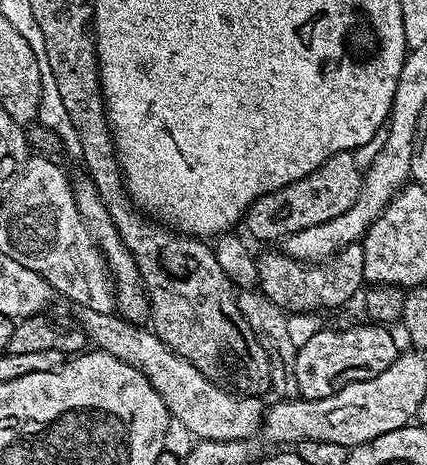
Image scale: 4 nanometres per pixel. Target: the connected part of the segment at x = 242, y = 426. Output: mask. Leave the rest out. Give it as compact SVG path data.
M79 307L76 319L86 331L86 339L99 352L112 354L122 362L140 370L152 382L165 402L171 417L178 420L198 440L245 440L256 436L266 415L262 396L239 396L215 384L192 366L183 356L177 356L149 327L126 319L114 312L101 312Z

